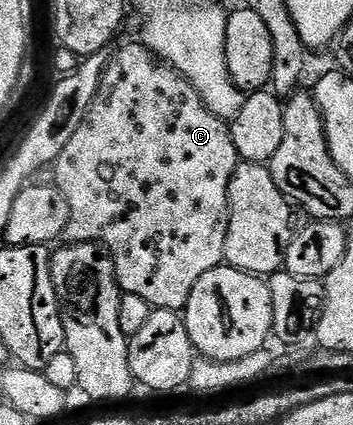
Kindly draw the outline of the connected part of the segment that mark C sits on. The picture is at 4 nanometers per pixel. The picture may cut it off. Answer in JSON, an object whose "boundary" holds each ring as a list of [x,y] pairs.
{"boundary":[[[144,44],[124,45],[115,54],[109,56],[108,65],[100,80],[98,91],[94,95],[88,114],[82,119],[78,131],[70,135],[70,143],[62,147],[62,155],[54,162],[56,178],[54,184],[58,192],[64,196],[70,207],[70,219],[64,229],[63,240],[74,245],[95,243],[103,247],[114,263],[116,284],[121,294],[139,295],[146,299],[153,309],[174,309],[183,311],[188,305],[190,291],[194,291],[194,283],[206,275],[206,271],[214,271],[225,264],[224,248],[228,234],[228,188],[238,164],[236,148],[229,122],[224,121],[214,111],[206,107],[195,87],[176,69],[164,64],[153,56]]]}

